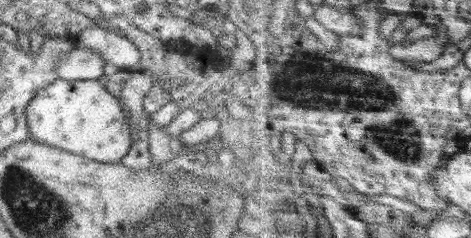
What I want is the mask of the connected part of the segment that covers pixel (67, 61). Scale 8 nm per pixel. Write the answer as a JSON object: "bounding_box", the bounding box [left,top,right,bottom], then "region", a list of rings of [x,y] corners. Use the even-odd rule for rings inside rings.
{"bounding_box":[56,48,106,80],"region":[[[73,48],[60,54],[56,64],[58,76],[65,80],[95,80],[103,75],[106,60],[91,48]]]}

